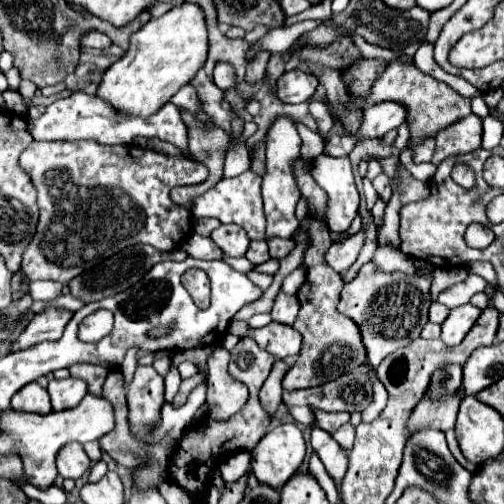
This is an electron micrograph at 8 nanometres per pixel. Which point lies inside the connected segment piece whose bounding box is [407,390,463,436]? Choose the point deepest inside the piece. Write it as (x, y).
(441, 415)

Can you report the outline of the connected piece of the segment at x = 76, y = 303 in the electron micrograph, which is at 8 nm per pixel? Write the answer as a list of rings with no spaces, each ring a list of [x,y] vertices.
[[[63,294],[63,298],[59,298],[57,304],[63,306],[63,308],[67,308],[67,310],[71,310],[71,312],[77,312],[85,302],[79,300],[79,298],[75,298],[75,296],[71,296],[71,294]]]

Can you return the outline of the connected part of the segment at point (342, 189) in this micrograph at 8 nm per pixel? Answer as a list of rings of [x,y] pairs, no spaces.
[[[319,154],[313,160],[311,176],[315,178],[317,186],[327,194],[325,220],[329,230],[345,232],[359,210],[359,192],[349,158]]]

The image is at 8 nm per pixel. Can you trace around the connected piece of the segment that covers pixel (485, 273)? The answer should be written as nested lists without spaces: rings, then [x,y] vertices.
[[[471,262],[471,264],[467,264],[467,270],[473,272],[473,274],[483,276],[487,282],[495,280],[495,270],[493,270],[493,266],[489,262]]]

